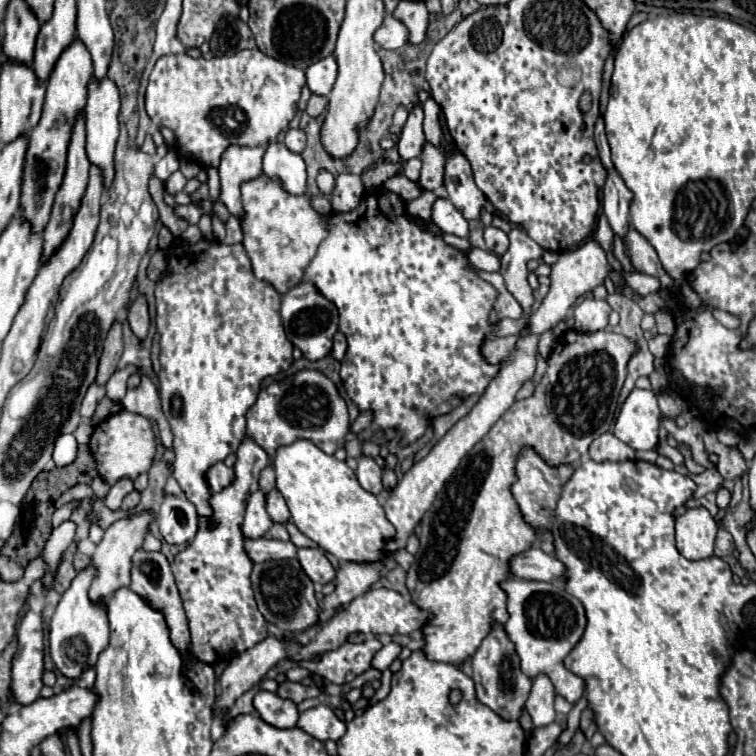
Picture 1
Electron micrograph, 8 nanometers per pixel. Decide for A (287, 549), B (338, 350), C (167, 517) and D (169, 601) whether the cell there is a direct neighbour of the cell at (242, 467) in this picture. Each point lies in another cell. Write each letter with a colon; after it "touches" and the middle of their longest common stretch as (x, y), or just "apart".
A: touches (247, 552)
B: apart
C: touches (197, 530)
D: touches (183, 609)

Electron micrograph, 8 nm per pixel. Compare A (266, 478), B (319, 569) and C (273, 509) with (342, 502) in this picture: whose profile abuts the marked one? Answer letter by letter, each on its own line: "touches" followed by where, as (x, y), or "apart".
A: touches (274, 474)
B: touches (324, 551)
C: touches (284, 500)

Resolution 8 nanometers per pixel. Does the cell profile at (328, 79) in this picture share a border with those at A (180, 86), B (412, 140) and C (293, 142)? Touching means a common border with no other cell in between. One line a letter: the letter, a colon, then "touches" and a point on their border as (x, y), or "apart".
A: touches (305, 78)
B: apart
C: apart

